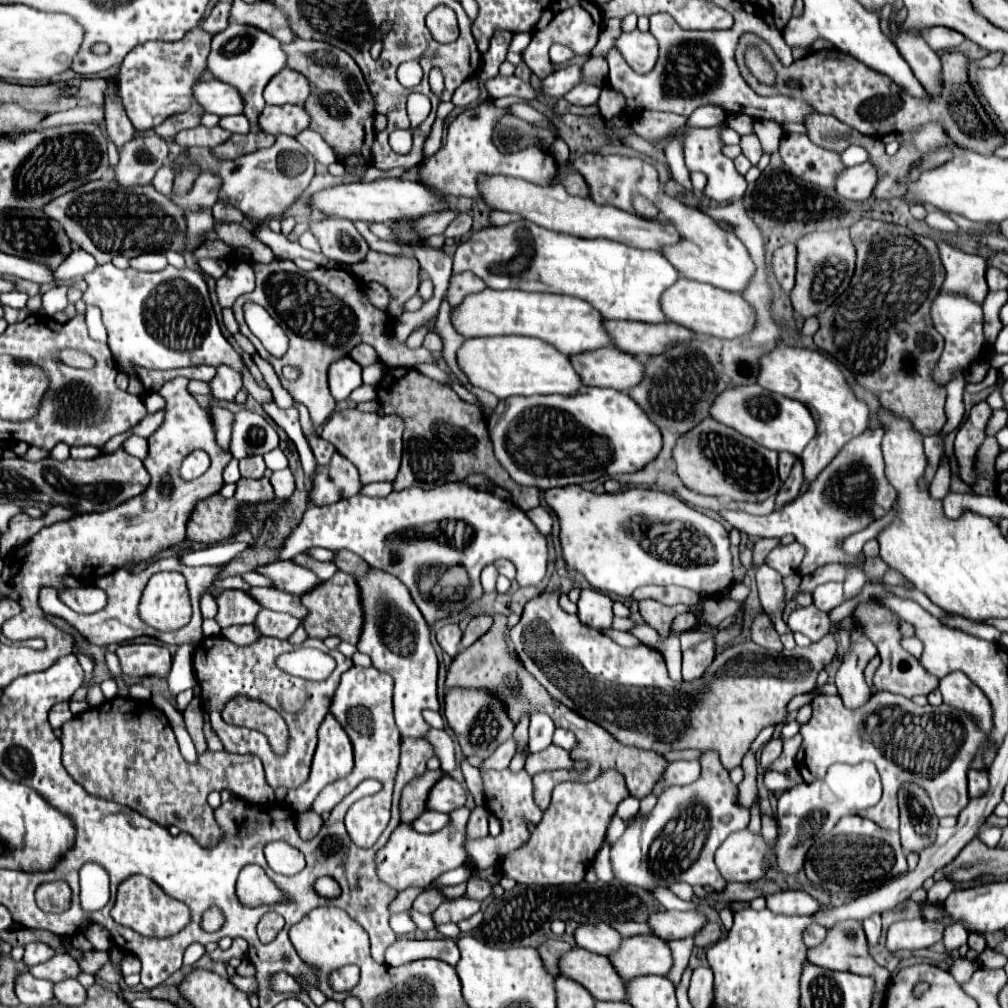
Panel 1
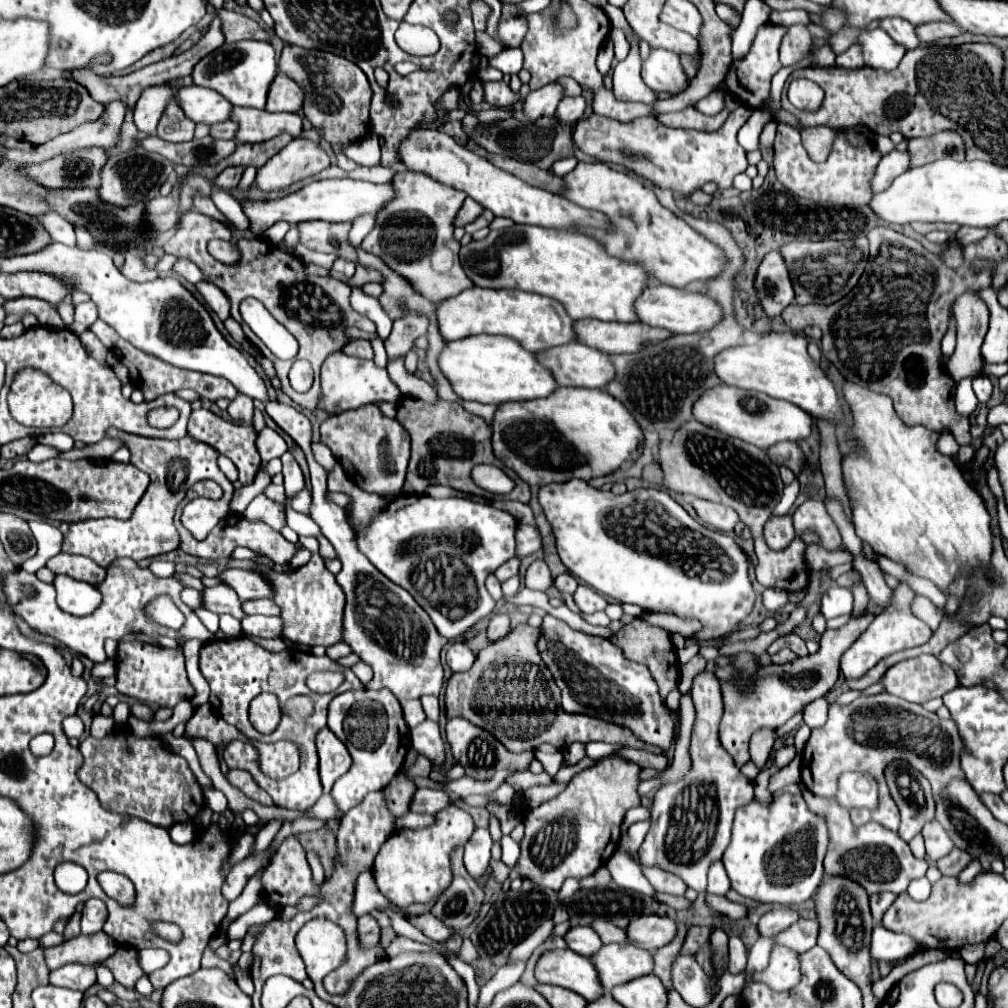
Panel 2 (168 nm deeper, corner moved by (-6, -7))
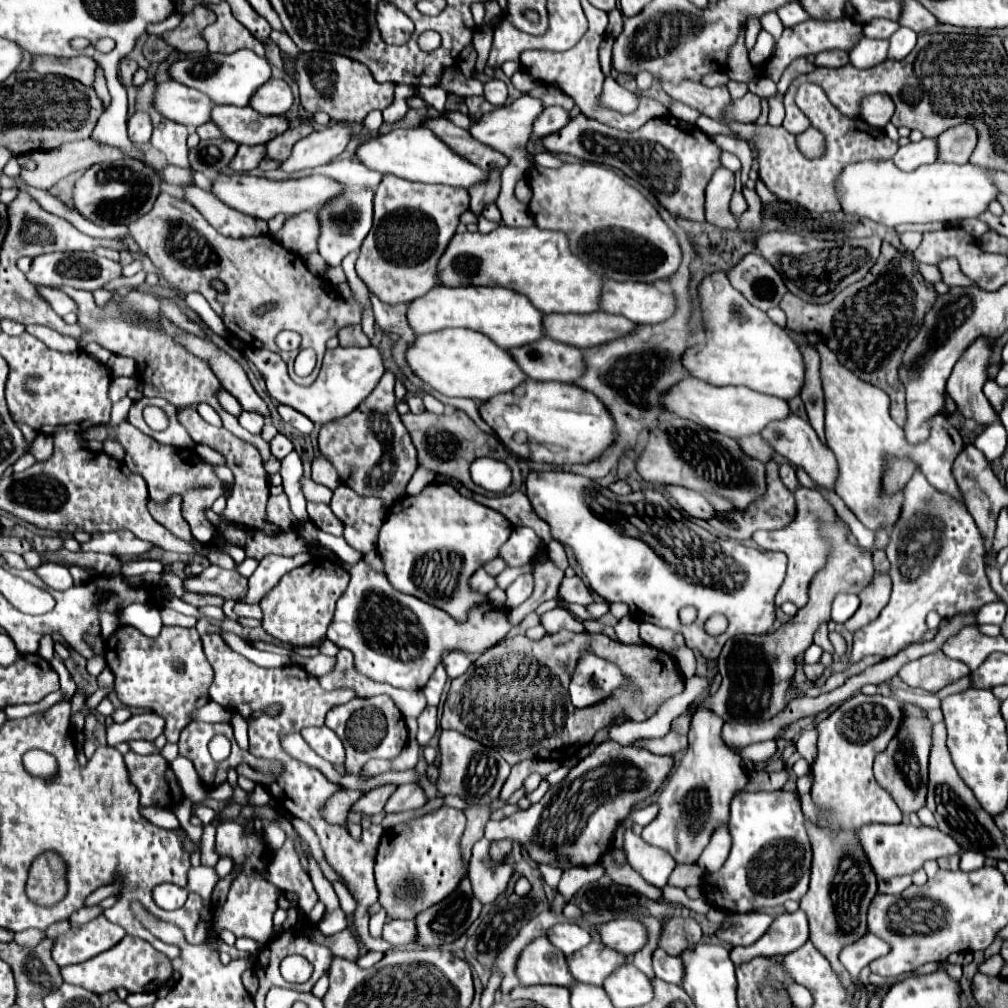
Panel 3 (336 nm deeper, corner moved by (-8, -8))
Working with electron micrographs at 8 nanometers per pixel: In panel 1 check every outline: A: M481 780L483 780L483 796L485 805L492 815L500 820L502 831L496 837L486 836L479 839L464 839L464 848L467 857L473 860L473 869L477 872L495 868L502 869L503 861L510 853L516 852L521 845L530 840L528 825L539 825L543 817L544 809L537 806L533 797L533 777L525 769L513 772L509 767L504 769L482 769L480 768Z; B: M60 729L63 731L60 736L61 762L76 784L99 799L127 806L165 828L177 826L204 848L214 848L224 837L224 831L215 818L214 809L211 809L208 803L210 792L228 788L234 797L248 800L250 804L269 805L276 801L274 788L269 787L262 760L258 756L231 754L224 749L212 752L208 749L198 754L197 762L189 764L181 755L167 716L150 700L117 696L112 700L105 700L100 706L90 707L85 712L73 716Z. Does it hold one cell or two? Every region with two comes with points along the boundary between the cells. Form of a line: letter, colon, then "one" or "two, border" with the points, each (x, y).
A: one
B: one

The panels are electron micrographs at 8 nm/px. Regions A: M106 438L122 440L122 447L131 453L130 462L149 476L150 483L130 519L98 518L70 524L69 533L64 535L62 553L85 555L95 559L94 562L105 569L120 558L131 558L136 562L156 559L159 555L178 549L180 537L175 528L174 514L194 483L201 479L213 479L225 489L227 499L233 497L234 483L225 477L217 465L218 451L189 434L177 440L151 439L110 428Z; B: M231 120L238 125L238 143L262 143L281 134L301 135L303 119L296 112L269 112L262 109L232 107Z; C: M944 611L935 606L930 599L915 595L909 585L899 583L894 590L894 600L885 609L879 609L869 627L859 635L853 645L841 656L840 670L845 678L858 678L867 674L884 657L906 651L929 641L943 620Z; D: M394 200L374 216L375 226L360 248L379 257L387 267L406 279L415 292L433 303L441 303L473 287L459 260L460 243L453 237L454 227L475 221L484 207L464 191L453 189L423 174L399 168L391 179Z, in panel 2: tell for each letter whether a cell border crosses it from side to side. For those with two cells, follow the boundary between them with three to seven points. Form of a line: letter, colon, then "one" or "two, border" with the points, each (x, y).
A: one
B: one
C: two, border (916, 595), (911, 602), (911, 611), (932, 631)
D: two, border (468, 196), (462, 202), (455, 215), (453, 222), (455, 226)

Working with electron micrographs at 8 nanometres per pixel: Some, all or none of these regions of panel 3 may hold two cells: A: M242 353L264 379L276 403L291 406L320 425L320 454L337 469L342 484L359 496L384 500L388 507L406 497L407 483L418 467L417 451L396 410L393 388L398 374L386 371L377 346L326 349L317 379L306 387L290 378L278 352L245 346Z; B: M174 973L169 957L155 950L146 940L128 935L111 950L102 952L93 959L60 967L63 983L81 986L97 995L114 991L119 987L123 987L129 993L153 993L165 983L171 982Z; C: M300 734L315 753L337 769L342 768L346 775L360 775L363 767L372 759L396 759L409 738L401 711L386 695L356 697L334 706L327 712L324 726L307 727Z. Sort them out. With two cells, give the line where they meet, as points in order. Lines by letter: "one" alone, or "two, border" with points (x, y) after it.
A: two, border (386, 371), (373, 389), (350, 412), (320, 425)
B: one
C: two, border (325, 725), (336, 735), (345, 750), (345, 760), (342, 768)

